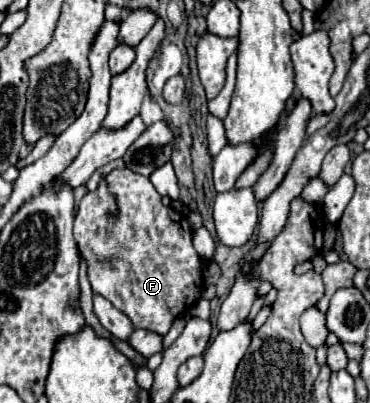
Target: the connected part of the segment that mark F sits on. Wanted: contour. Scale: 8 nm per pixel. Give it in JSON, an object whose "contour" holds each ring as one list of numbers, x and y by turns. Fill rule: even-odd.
{"contour":[[127,168,109,172,95,192,89,192,75,214,73,234,79,246,81,258,87,262,87,276,95,294,107,298,119,308,135,328,145,328,155,334,167,334,173,320,193,306,203,290,203,258,191,244,191,226,181,212,161,202,161,196,149,182]]}

